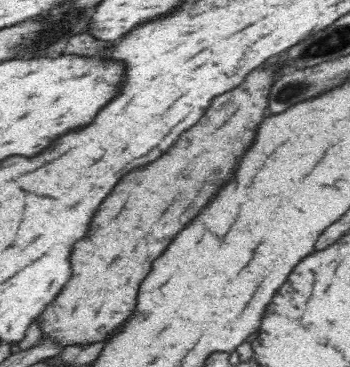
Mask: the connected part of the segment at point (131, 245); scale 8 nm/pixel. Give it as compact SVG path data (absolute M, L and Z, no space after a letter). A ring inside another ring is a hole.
M271 57L249 73L237 89L212 99L201 119L186 129L161 159L123 177L113 189L115 193L105 199L97 217L93 217L87 237L75 243L69 257L71 277L39 317L41 339L55 340L64 349L67 345L87 345L104 340L119 323L131 317L137 291L153 262L207 205L205 201L211 193L229 181L233 165L253 143L271 86L277 80L277 60Z

